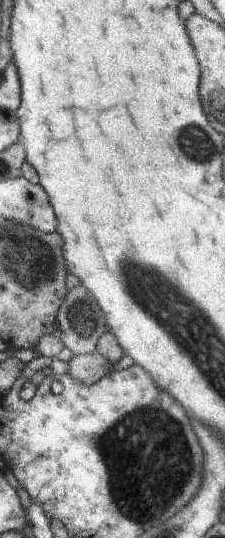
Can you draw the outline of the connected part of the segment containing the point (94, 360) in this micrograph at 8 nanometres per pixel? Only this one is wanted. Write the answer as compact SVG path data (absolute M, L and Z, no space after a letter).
M98 353L75 354L69 362L69 373L82 385L94 384L98 379L109 375L113 364Z

